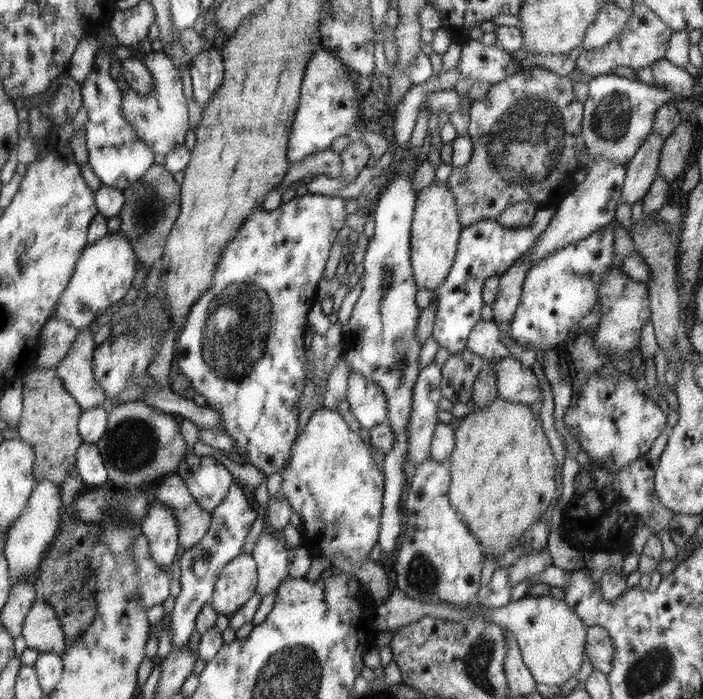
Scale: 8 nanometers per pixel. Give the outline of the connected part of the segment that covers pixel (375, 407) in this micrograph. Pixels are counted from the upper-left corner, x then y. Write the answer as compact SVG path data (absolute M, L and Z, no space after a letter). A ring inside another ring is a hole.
M351 368L347 393L346 401L361 428L369 429L389 420L386 393L376 381L371 381L367 376Z

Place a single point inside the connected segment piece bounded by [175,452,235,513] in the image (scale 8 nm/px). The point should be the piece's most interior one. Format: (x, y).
(209, 480)

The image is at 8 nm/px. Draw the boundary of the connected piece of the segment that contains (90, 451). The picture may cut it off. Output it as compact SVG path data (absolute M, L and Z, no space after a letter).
M82 444L80 450L77 451L76 470L80 474L83 484L100 486L108 482L106 480L107 468L96 444Z

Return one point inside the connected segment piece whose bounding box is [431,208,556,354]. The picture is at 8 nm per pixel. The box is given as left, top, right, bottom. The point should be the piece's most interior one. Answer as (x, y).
(487, 248)

